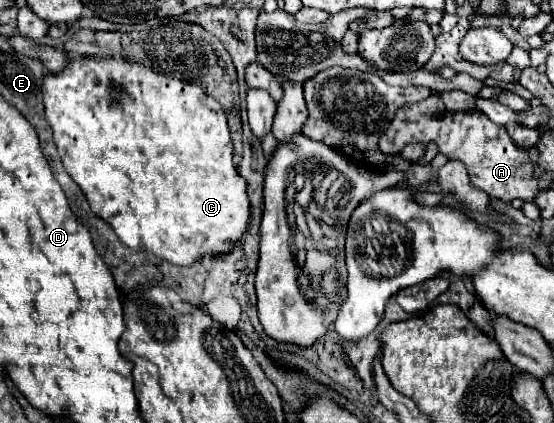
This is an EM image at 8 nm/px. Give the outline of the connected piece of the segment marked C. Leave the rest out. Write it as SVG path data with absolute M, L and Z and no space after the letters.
M80 57L78 61L68 63L60 75L46 75L44 77L44 107L46 107L46 119L54 131L54 141L60 153L60 159L64 163L64 169L68 175L80 185L84 191L92 211L102 217L106 223L112 225L116 235L132 249L136 251L148 251L162 261L168 261L178 267L192 267L196 261L202 261L204 257L222 257L228 251L232 251L234 243L244 235L248 221L250 221L250 199L248 199L248 183L246 179L238 173L232 155L232 139L230 139L230 129L226 123L226 113L222 105L206 95L198 85L178 81L166 75L160 75L152 69L146 69L136 63L128 61L118 61L118 59L106 59L106 61L94 61L92 57Z

